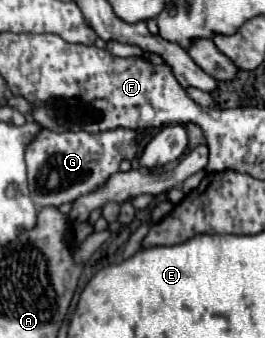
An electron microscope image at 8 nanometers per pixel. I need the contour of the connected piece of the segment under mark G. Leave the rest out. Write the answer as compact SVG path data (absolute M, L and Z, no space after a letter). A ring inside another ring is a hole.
M125 127L101 133L55 133L49 129L41 129L39 135L25 147L29 197L39 207L59 207L63 203L73 203L79 195L87 195L89 191L101 187L105 179L109 179L109 175L119 171L119 163L123 159L131 161L137 151L139 143L135 143L135 131Z

